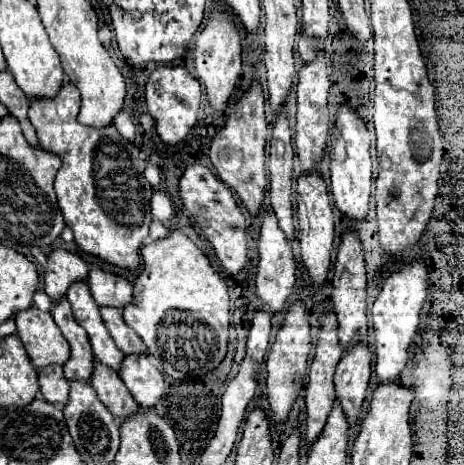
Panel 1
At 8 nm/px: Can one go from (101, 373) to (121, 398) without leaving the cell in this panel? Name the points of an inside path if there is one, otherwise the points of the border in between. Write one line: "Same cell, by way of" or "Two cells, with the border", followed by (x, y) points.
Same cell, by way of (114, 394)

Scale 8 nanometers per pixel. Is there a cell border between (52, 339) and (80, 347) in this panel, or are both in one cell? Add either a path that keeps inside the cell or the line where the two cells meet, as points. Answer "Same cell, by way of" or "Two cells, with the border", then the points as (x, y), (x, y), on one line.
Two cells, with the border (48, 311), (51, 312), (63, 337), (65, 337), (70, 345), (69, 360), (62, 366)

